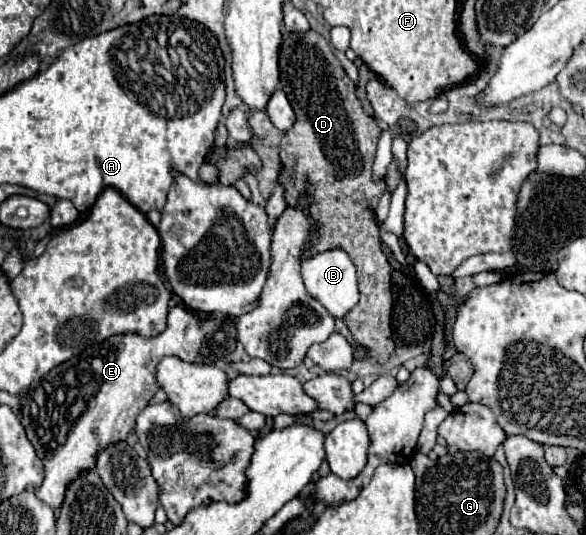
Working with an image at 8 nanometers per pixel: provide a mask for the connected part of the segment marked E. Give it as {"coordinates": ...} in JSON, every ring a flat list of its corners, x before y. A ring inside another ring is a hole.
{"coordinates":[[177,305,173,309,169,309,169,317,167,317,167,329,151,339,143,339,141,335,113,335,109,339,105,339,99,345,93,345,89,349,85,349,81,355,57,365,53,371,49,371,47,377,47,431,31,431,33,427,27,427,27,439,33,443,39,459,43,461,43,471,45,471,45,479,43,483,35,489,35,495,49,503,49,507,59,509,63,499,65,499,65,491,69,487,69,483,73,479,77,479,77,475,81,475,81,471,89,471,95,467,95,459,97,455,117,443,117,441,125,441,129,431,135,429,135,419,137,415,147,407,149,399,159,391,159,383,155,381,155,367,161,361,161,357,165,355,175,355,183,361,189,363,215,363,219,359,227,357,227,345,229,345,229,353,235,349,235,321,231,317,225,315,217,315,213,319,197,319,193,313,189,313,189,309],[55,381,63,381,63,423,51,423,53,417,53,407,57,405,57,397,55,397]]}

